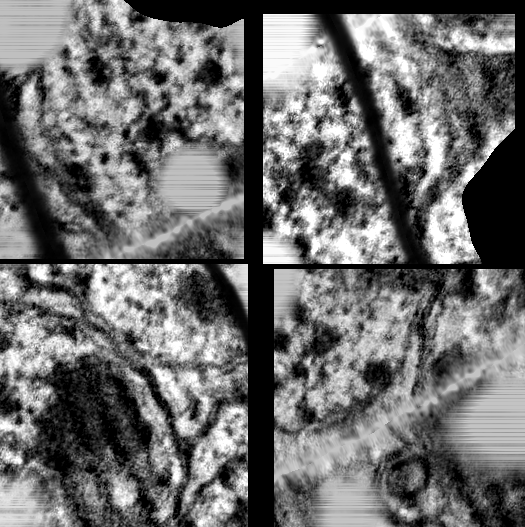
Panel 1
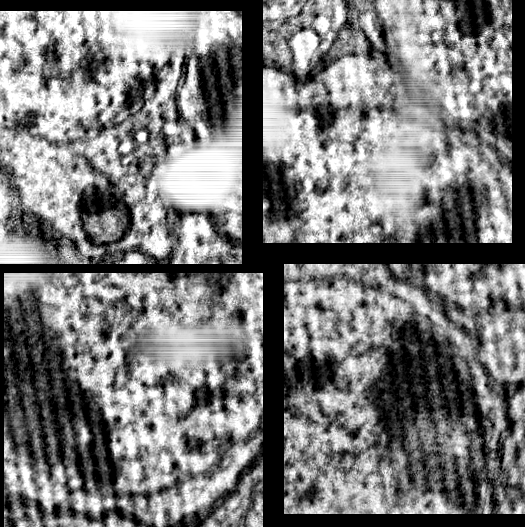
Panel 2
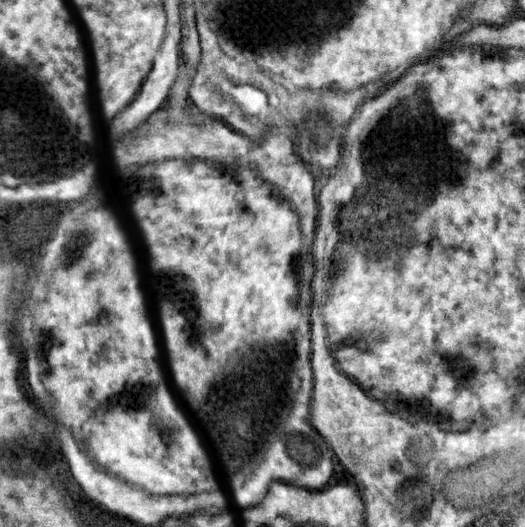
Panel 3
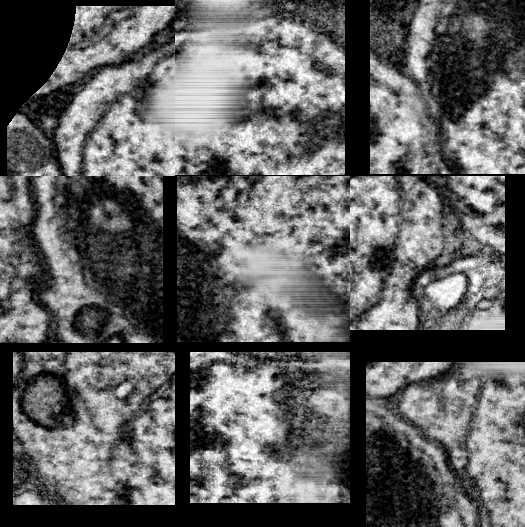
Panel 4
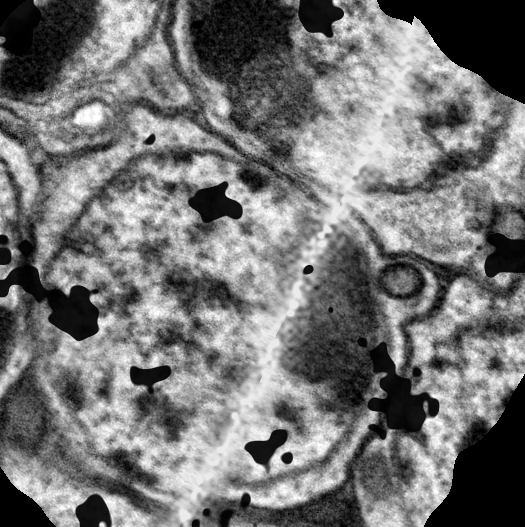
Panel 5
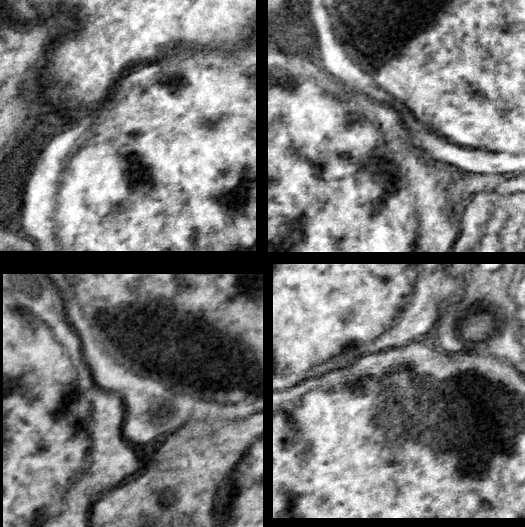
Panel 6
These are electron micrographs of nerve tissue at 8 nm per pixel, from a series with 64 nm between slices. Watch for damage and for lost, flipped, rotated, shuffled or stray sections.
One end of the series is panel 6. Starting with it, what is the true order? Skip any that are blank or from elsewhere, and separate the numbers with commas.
6, 3, 5, 1, 4, 2

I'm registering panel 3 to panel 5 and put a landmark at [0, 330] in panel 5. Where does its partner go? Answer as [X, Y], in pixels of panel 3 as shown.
[70, 156]

